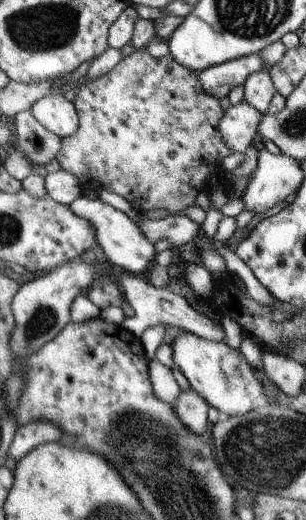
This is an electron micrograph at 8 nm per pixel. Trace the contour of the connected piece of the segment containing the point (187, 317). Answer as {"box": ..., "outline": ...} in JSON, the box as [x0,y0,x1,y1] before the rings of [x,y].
{"box":[116,273,225,341],"outline":[[[121,273],[116,283],[121,287],[123,296],[135,312],[133,317],[126,318],[122,326],[136,337],[141,338],[143,331],[153,325],[171,325],[183,329],[184,332],[197,334],[198,337],[211,341],[223,341],[225,331],[221,323],[215,323],[211,317],[197,313],[191,305],[178,293],[176,288],[161,288],[150,285],[146,278],[133,273]]]}

